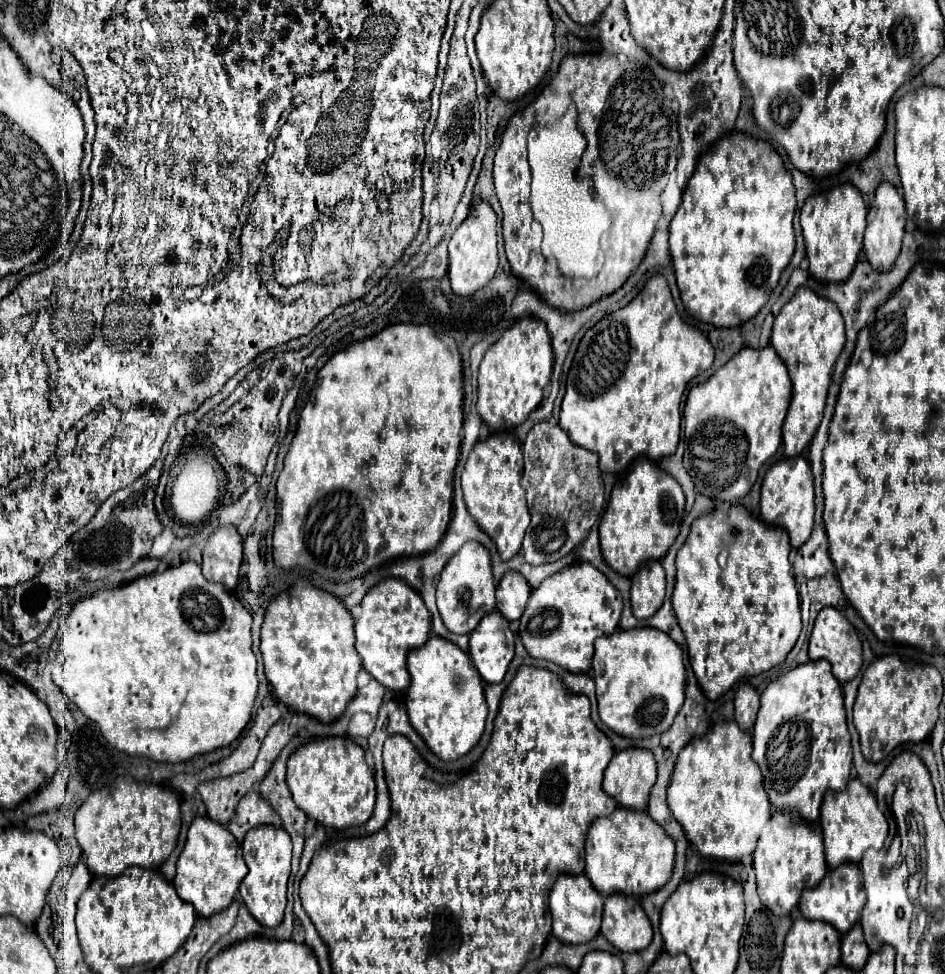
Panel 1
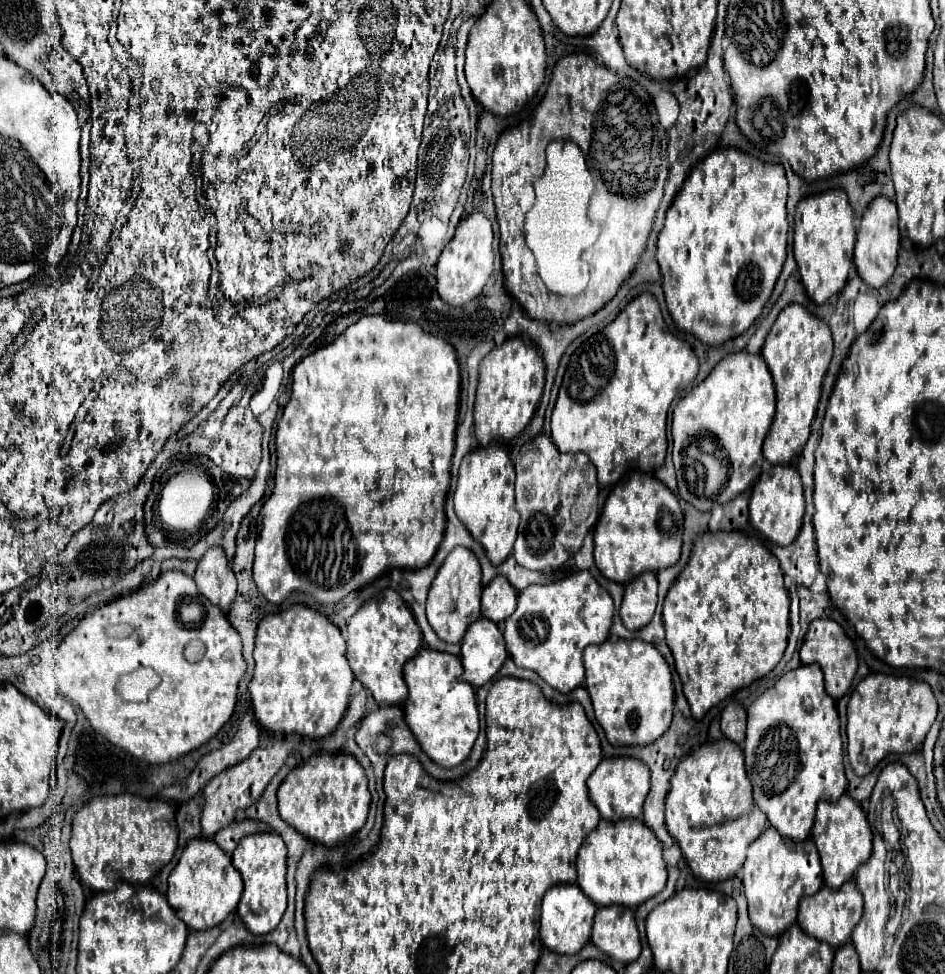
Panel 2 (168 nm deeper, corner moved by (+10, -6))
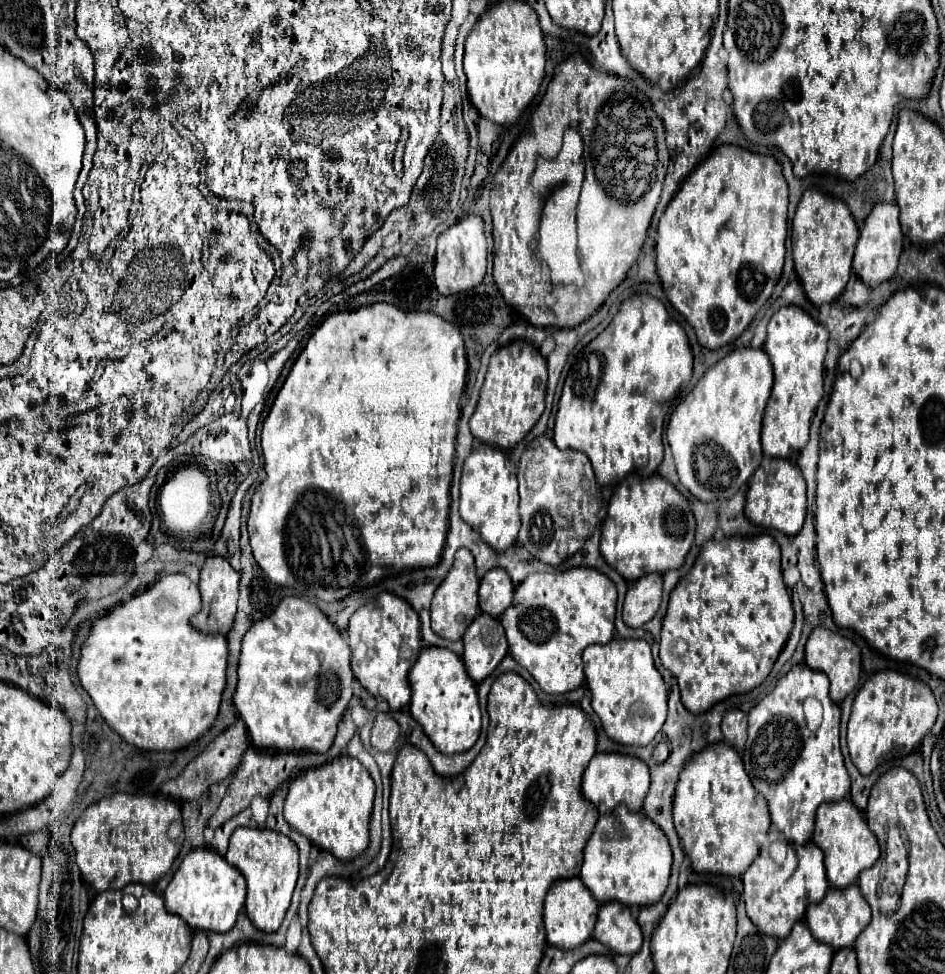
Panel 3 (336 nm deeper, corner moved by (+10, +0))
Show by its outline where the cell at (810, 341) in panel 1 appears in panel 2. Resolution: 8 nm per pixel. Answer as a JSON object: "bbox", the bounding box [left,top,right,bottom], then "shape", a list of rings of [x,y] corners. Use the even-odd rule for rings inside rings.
{"bbox":[762,303,832,465],"shape":[[[790,303],[780,311],[778,319],[774,321],[764,341],[762,357],[770,367],[778,395],[776,417],[764,441],[764,457],[772,465],[790,463],[800,455],[810,433],[810,423],[816,415],[822,379],[832,359],[830,327],[824,325],[818,317],[814,317],[810,311],[806,311],[806,307]]]}

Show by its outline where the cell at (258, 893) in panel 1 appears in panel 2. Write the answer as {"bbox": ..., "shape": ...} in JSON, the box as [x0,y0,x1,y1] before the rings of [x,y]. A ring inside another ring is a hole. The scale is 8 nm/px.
{"bbox":[232,833,286,935],"shape":[[[254,833],[238,843],[232,863],[240,871],[244,891],[238,903],[238,917],[254,935],[266,935],[276,929],[286,911],[286,845],[280,835]]]}

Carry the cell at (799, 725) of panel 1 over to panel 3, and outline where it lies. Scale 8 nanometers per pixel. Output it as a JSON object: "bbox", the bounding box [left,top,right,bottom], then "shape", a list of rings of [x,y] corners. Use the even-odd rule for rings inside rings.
{"bbox":[742,663,850,845],"shape":[[[804,663],[794,665],[778,681],[774,691],[768,693],[756,707],[750,709],[748,721],[750,721],[748,741],[742,753],[746,773],[750,775],[754,789],[768,801],[772,825],[776,825],[776,829],[782,831],[788,841],[804,845],[812,837],[816,809],[828,801],[842,801],[850,793],[850,777],[840,753],[840,707],[828,695],[828,677],[812,671]],[[806,697],[816,697],[824,705],[824,721],[816,731],[810,731],[806,727],[802,711],[802,701]]]}

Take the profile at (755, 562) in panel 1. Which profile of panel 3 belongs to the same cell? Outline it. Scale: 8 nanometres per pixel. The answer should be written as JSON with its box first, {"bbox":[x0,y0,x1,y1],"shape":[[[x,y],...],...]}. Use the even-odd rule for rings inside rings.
{"bbox":[660,535,794,713],"shape":[[[760,535],[760,537],[724,537],[722,541],[710,539],[706,541],[706,545],[702,547],[694,567],[690,569],[690,573],[680,579],[680,583],[676,585],[676,589],[670,595],[670,603],[668,603],[668,611],[666,617],[662,621],[662,641],[660,641],[660,659],[662,665],[672,671],[672,675],[678,681],[680,687],[680,695],[682,695],[682,703],[686,705],[686,709],[690,709],[690,713],[704,713],[708,711],[714,703],[724,701],[730,695],[740,695],[740,693],[750,693],[754,687],[758,687],[770,673],[774,661],[778,659],[784,643],[790,637],[790,631],[794,627],[794,607],[792,607],[792,599],[790,599],[790,591],[782,581],[782,569],[780,569],[780,547],[778,543],[770,537],[770,535]]]}

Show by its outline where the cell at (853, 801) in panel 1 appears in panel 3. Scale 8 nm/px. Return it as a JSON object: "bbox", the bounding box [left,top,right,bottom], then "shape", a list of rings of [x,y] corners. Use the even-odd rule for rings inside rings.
{"bbox":[812,799,880,889],"shape":[[[842,799],[836,803],[822,803],[818,807],[812,841],[824,853],[826,875],[834,889],[846,889],[848,885],[856,883],[860,871],[870,869],[880,857],[878,839],[868,829],[862,813],[854,807],[854,803],[850,799]]]}

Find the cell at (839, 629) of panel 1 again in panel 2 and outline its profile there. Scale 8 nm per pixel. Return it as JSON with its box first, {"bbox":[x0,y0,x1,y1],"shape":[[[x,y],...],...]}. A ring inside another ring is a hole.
{"bbox":[800,617,858,699],"shape":[[[826,617],[814,619],[810,623],[810,629],[808,629],[804,643],[800,647],[800,659],[802,659],[802,663],[820,665],[820,669],[824,671],[826,691],[832,695],[832,699],[840,699],[850,689],[852,679],[856,675],[856,667],[858,667],[858,655],[856,655],[852,641],[848,639],[844,629],[836,621],[826,619]]]}

